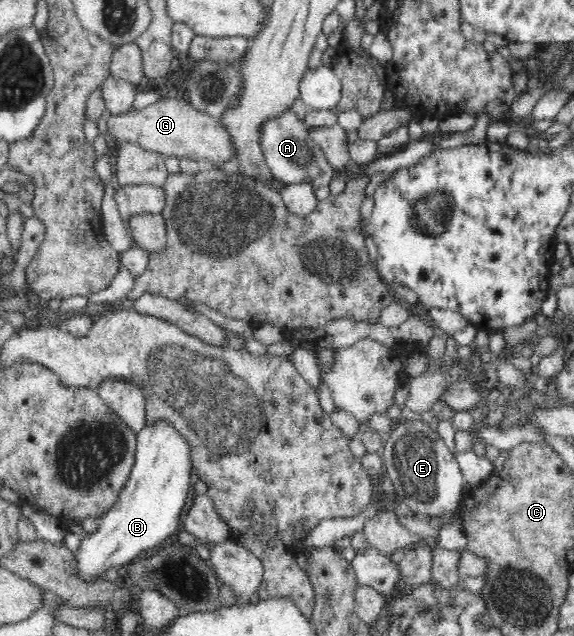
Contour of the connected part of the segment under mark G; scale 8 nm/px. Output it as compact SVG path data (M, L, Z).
M165 98L142 109L131 107L121 114L111 114L107 120L108 139L115 145L134 143L149 152L157 152L165 157L207 160L225 163L234 160L234 143L221 119L211 117L189 105L182 98Z

